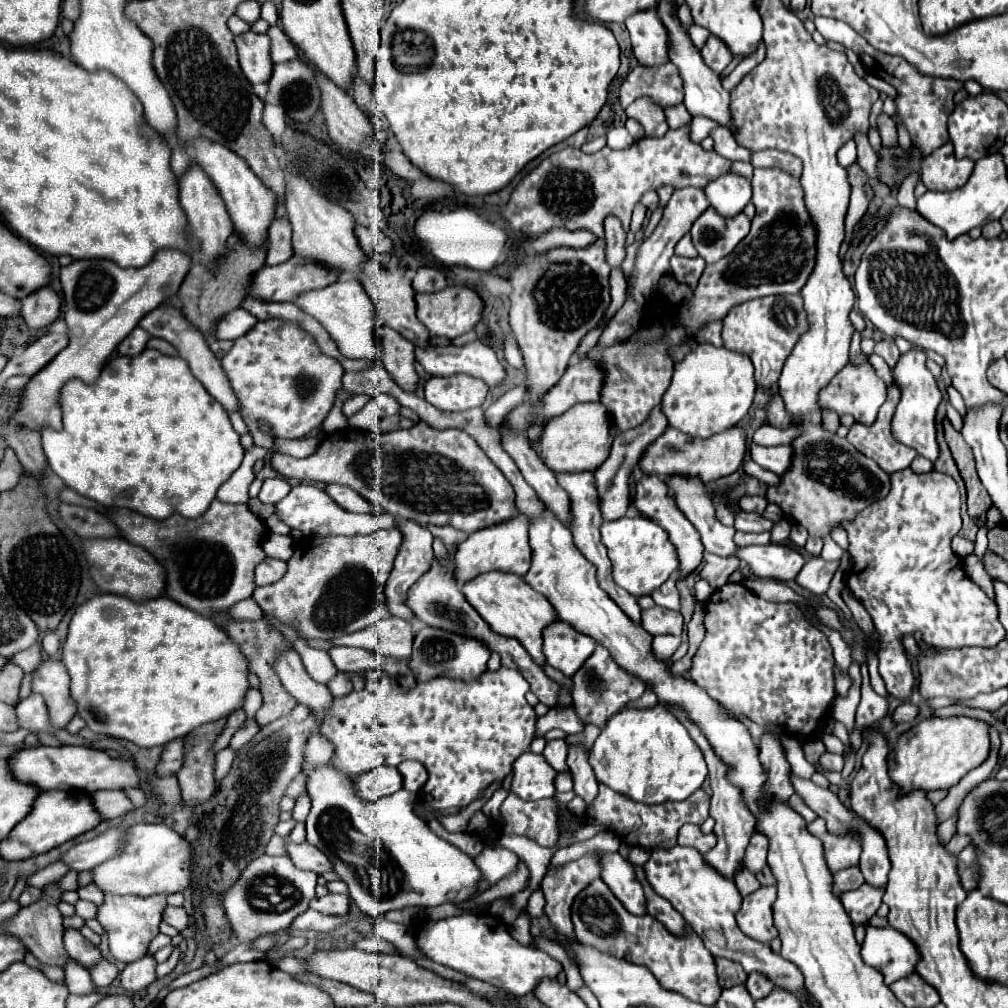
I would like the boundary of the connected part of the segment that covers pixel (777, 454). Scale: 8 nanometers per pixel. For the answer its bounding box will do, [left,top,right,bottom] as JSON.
[749,443,791,475]

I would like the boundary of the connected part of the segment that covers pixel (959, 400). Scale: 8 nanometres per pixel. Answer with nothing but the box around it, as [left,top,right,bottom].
[947,385,966,418]

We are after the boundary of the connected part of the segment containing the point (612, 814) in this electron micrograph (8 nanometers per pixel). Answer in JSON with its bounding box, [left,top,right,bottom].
[583,784,709,849]

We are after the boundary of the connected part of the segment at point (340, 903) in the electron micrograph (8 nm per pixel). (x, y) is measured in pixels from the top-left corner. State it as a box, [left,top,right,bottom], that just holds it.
[309,893,349,915]

